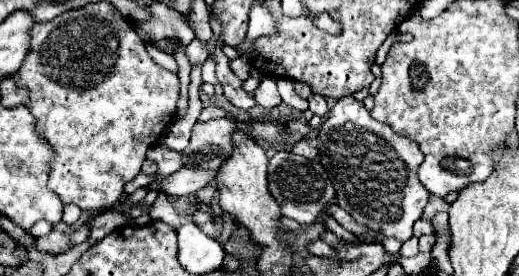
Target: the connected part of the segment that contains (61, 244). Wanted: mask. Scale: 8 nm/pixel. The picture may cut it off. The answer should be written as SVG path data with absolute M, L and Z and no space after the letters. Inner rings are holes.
M50 232L48 236L42 236L42 238L36 238L38 240L38 250L42 252L52 252L52 254L64 254L64 252L70 252L72 248L76 248L74 244L70 244L70 238L62 232Z

